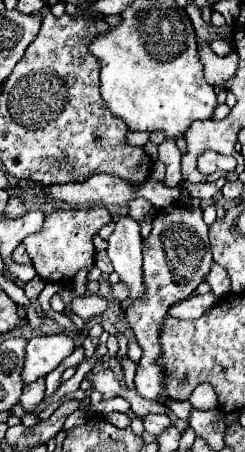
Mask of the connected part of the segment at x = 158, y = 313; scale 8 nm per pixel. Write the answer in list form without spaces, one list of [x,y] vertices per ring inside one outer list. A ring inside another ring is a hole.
[[[175,202],[169,208],[161,208],[155,214],[153,230],[149,238],[143,240],[145,294],[139,300],[131,302],[131,306],[125,310],[125,316],[135,332],[135,338],[139,340],[139,346],[143,348],[143,358],[135,374],[135,388],[147,400],[159,400],[159,402],[167,400],[163,396],[163,372],[155,362],[157,356],[161,354],[159,330],[167,310],[173,304],[187,300],[195,292],[195,288],[201,282],[205,282],[205,276],[213,266],[207,230],[209,226],[203,222],[203,210],[199,206]]]

